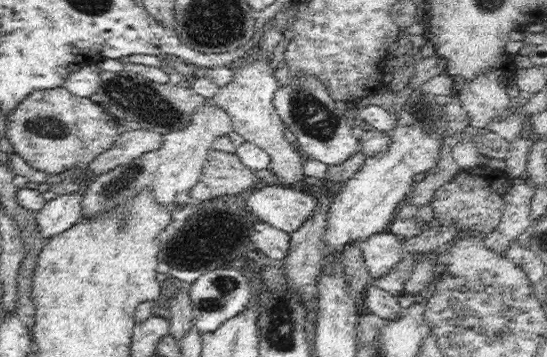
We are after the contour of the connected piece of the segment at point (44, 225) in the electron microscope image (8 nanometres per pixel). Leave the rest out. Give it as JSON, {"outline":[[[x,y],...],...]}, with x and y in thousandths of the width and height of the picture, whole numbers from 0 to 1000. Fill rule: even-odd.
{"outline":[[[154,538],[104,546],[68,594],[68,627],[80,672],[137,633],[152,611],[148,574]]]}

